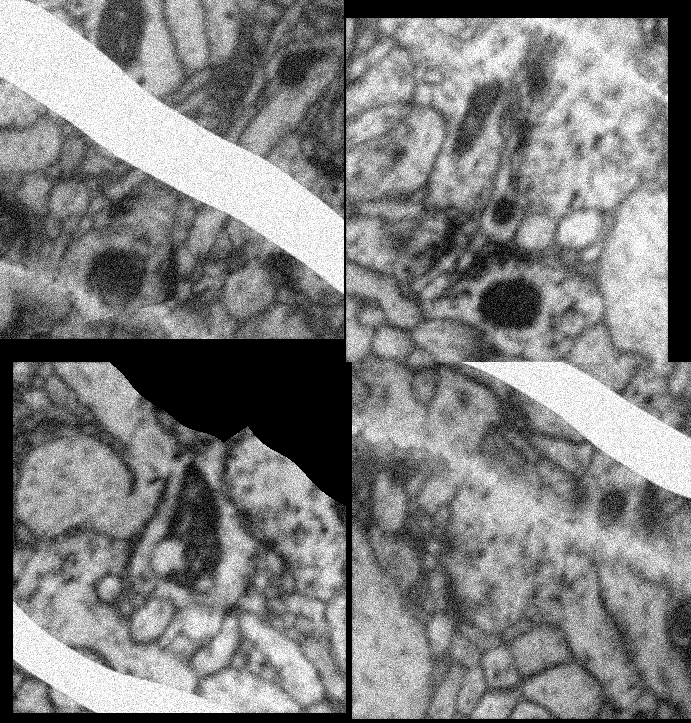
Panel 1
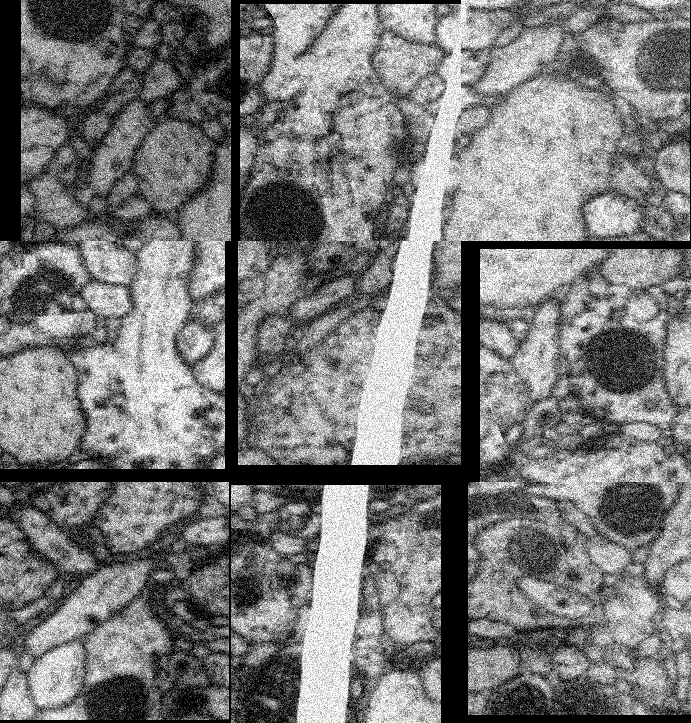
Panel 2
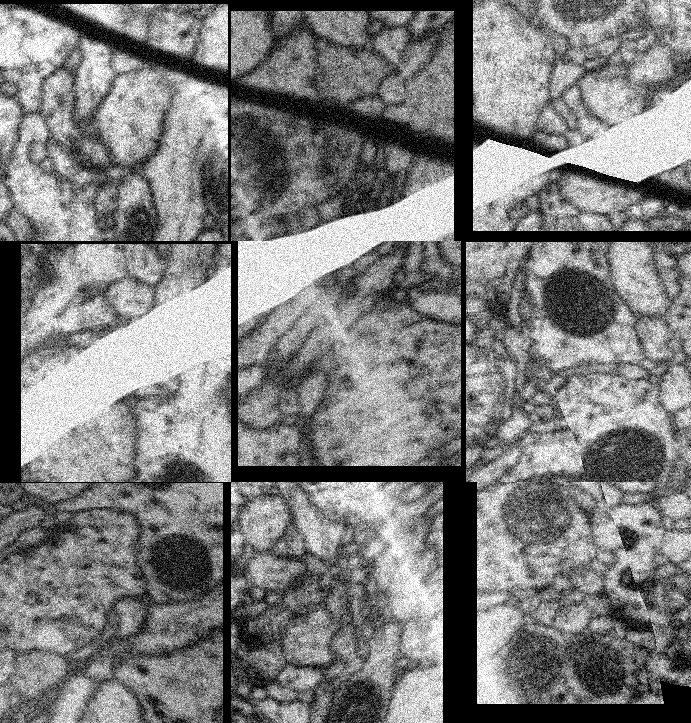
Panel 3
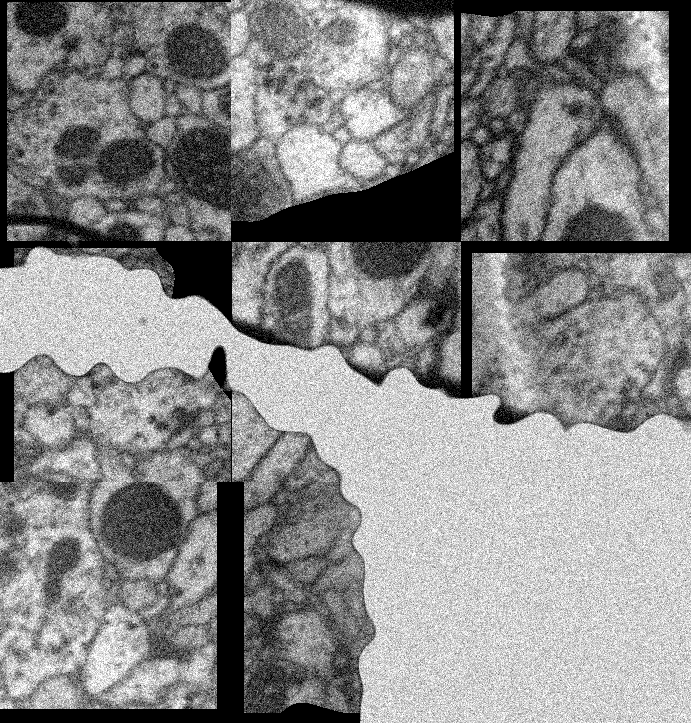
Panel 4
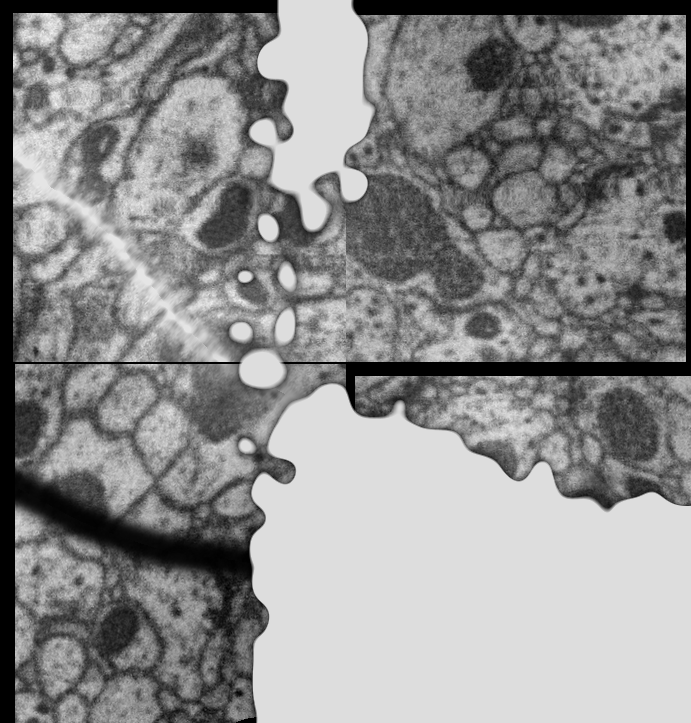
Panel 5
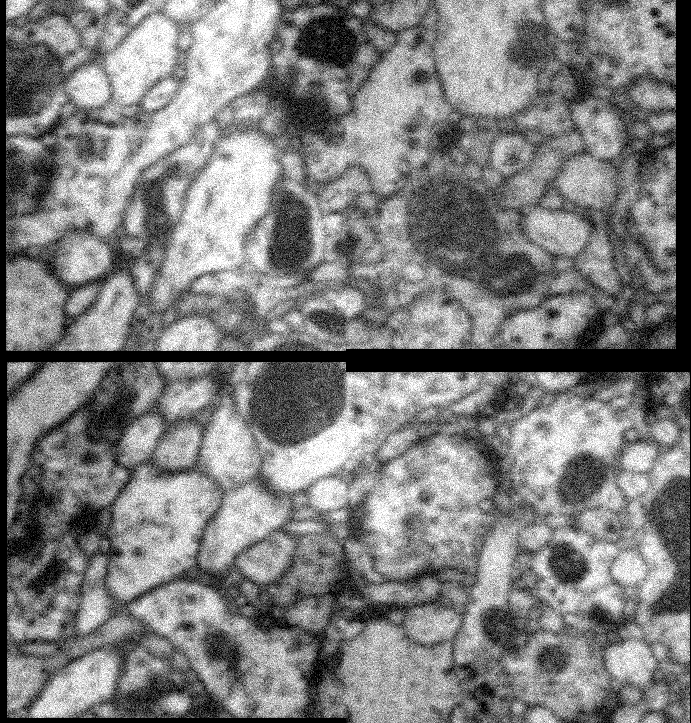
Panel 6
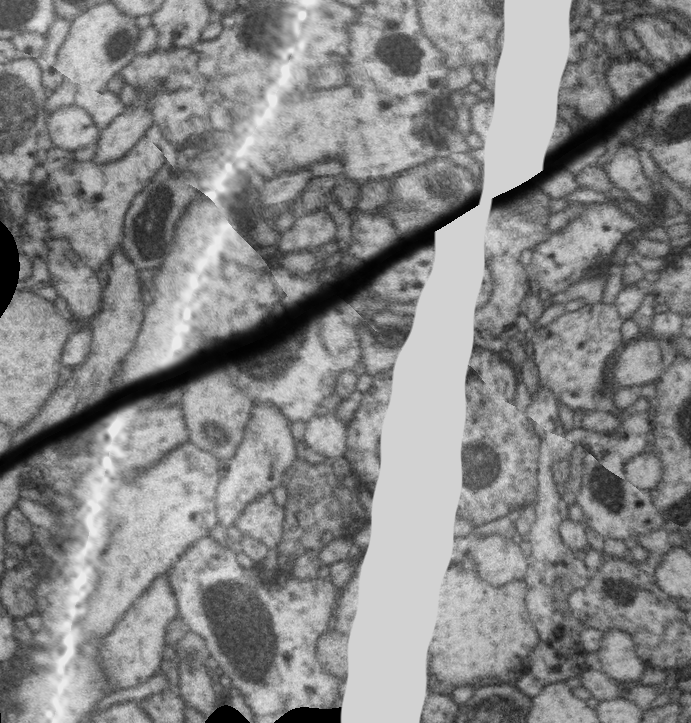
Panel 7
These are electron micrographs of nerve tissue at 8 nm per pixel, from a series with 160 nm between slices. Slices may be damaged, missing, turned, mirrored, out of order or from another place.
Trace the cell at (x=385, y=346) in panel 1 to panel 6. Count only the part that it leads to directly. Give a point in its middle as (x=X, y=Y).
(x=639, y=456)

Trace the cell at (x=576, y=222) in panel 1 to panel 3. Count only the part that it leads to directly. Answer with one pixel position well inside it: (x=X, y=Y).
(x=451, y=308)

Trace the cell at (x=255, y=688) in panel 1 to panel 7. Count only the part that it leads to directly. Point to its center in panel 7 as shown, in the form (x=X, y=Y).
(x=102, y=41)

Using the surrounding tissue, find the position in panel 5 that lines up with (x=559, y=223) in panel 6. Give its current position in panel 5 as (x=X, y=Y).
(x=496, y=235)

